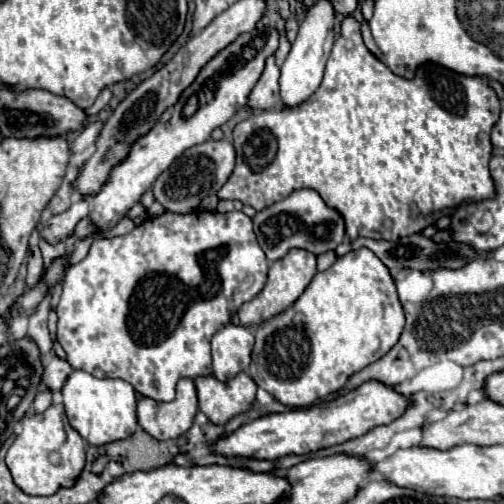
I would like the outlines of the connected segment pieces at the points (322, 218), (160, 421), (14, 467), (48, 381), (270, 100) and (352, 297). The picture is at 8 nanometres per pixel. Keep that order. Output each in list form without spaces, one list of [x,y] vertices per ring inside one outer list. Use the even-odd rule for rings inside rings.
[[[295,189],[283,201],[259,211],[253,217],[255,235],[269,261],[281,259],[291,247],[303,247],[321,255],[335,249],[345,239],[345,221],[337,209],[325,205],[321,195],[313,189]]]
[[[183,377],[177,383],[177,397],[169,403],[159,403],[149,397],[137,401],[137,421],[155,439],[181,437],[197,413],[197,391],[193,379]]]
[[[53,403],[43,413],[23,417],[21,425],[23,425],[21,435],[13,441],[13,445],[7,451],[7,467],[13,475],[15,485],[21,487],[27,495],[53,495],[59,487],[67,487],[67,483],[71,483],[71,479],[75,479],[75,475],[79,475],[79,471],[85,465],[85,445],[87,443],[69,425],[63,405]],[[51,451],[61,453],[57,467],[53,467],[47,459]]]
[[[53,355],[53,357],[45,363],[43,383],[45,383],[51,391],[59,391],[71,371],[73,371],[73,369],[71,369],[71,365],[69,365],[65,359]]]
[[[275,55],[267,57],[265,61],[265,71],[257,85],[253,87],[249,95],[249,107],[253,109],[271,109],[281,103],[279,97],[279,67],[275,63]]]
[[[361,247],[337,257],[337,261],[327,271],[317,273],[291,307],[253,327],[255,345],[251,353],[249,375],[259,387],[263,387],[283,405],[307,407],[317,399],[339,391],[353,373],[381,359],[399,341],[403,325],[405,315],[397,299],[395,281],[391,279],[389,269],[373,251]]]

